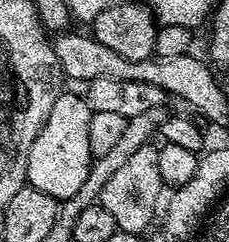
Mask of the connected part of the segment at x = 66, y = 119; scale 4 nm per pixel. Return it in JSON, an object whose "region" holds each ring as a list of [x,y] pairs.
{"region":[[[65,90],[59,98],[55,98],[55,106],[51,106],[51,114],[47,114],[47,122],[35,138],[27,158],[25,178],[28,187],[43,190],[43,194],[51,194],[51,198],[59,202],[71,198],[71,194],[83,187],[83,182],[87,182],[89,167],[95,159],[91,154],[91,142],[87,139],[93,114],[84,95],[76,96]]]}

